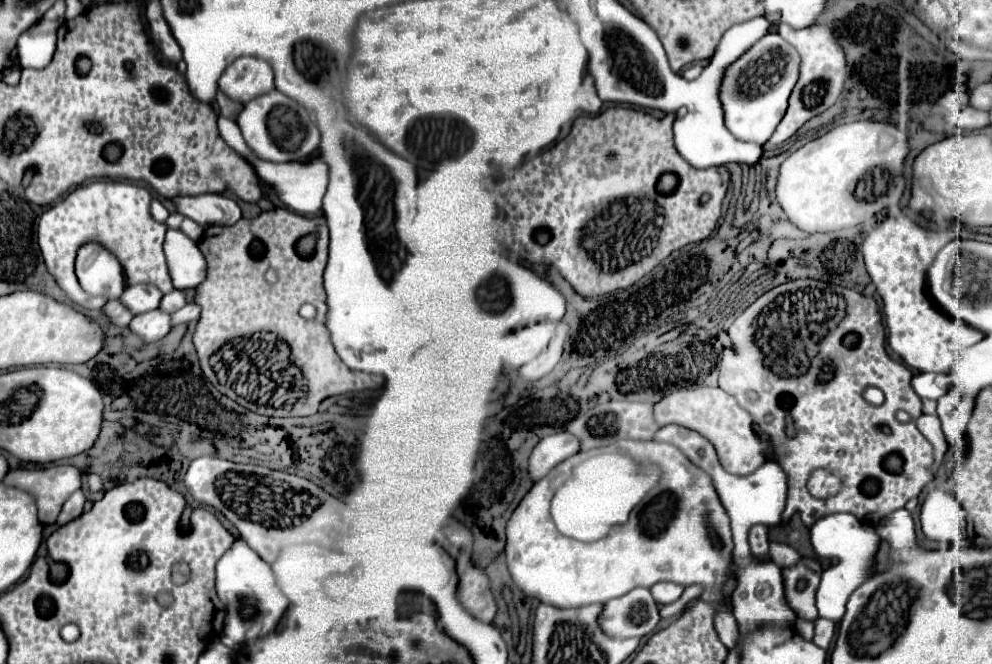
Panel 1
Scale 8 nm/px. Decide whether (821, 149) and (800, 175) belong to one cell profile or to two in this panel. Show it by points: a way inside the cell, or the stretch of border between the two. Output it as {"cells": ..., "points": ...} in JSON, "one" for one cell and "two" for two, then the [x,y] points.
{"cells":"one","points":[[813,164]]}

